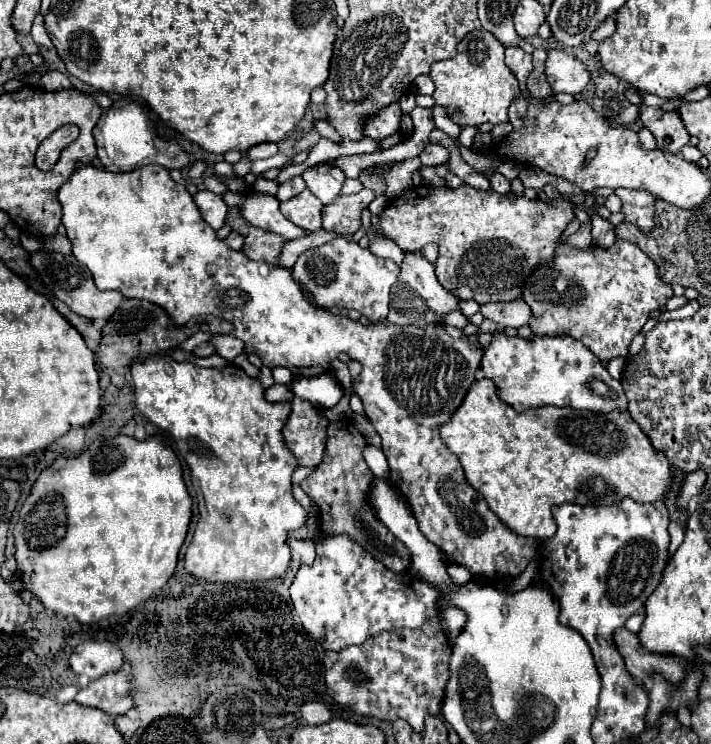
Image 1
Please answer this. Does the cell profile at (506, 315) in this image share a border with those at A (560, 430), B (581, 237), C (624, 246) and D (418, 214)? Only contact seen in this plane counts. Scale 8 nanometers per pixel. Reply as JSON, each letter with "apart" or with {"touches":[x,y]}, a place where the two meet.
{"A":"apart","B":"apart","C":{"touches":[529,307]},"D":{"touches":[500,301]}}

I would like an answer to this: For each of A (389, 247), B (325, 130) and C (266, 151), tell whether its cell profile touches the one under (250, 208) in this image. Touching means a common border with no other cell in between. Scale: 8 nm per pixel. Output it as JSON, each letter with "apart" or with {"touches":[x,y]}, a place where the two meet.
{"A":"apart","B":"apart","C":"apart"}

